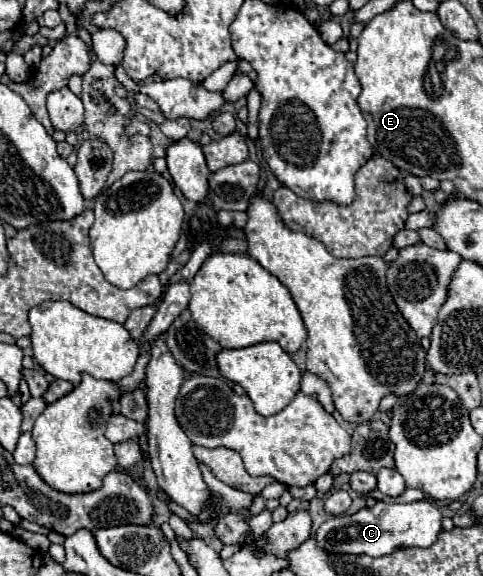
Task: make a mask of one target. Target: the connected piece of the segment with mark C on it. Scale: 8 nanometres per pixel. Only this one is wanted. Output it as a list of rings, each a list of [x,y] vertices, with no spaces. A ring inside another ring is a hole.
[[[429,500],[409,502],[409,504],[385,504],[377,502],[373,508],[361,508],[357,514],[335,516],[319,526],[315,540],[321,548],[341,554],[367,554],[367,556],[385,556],[399,548],[419,546],[429,548],[437,542],[437,536],[443,530],[443,514]]]

